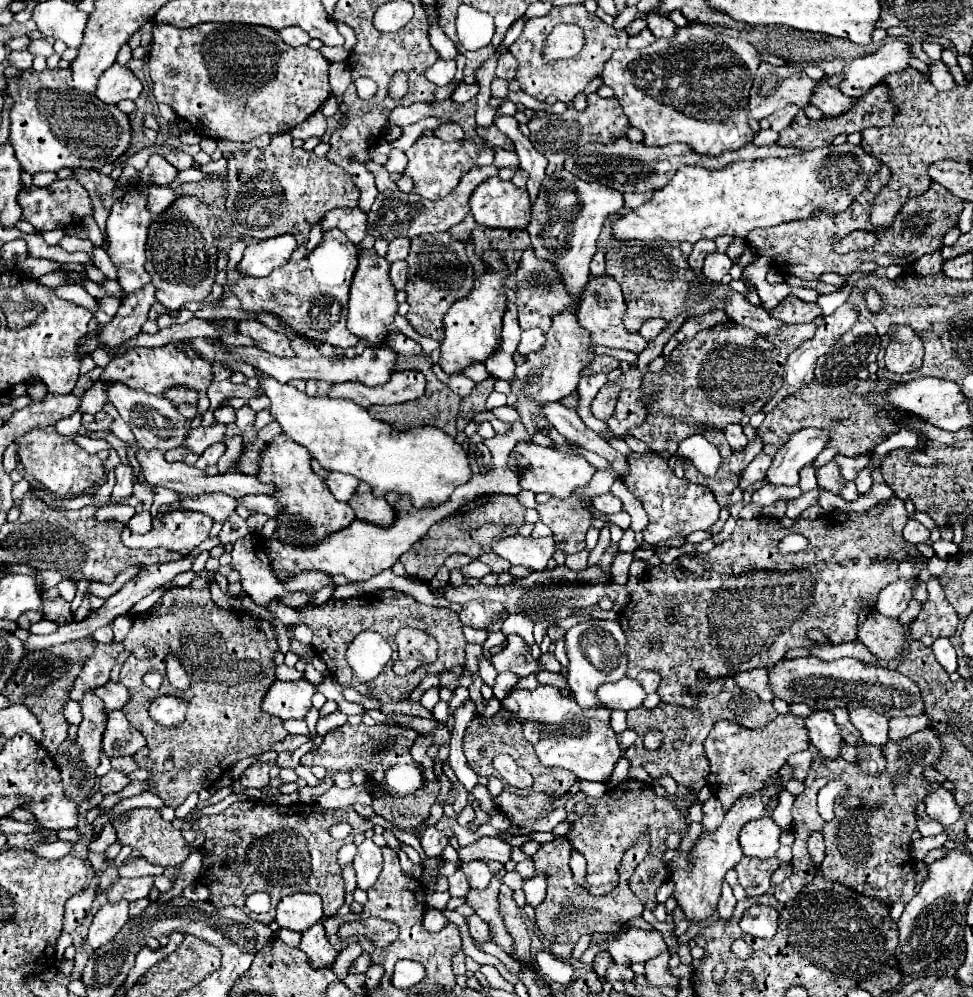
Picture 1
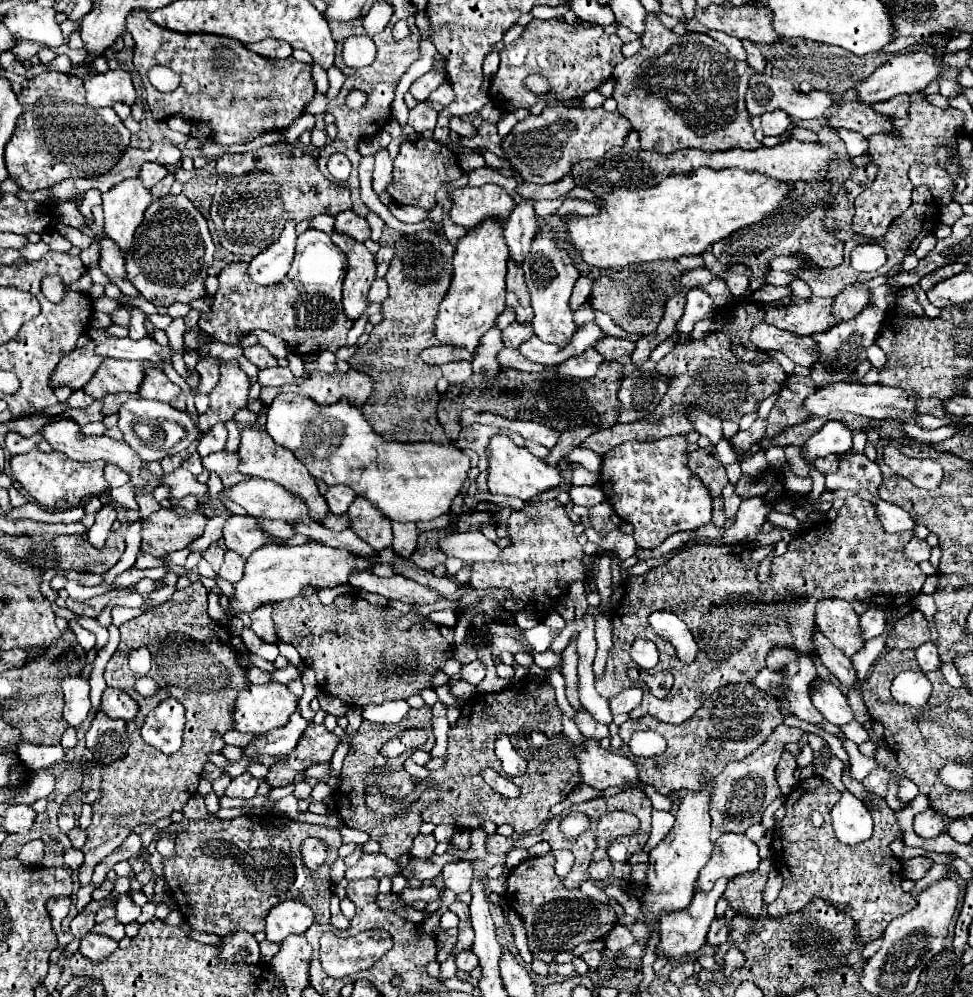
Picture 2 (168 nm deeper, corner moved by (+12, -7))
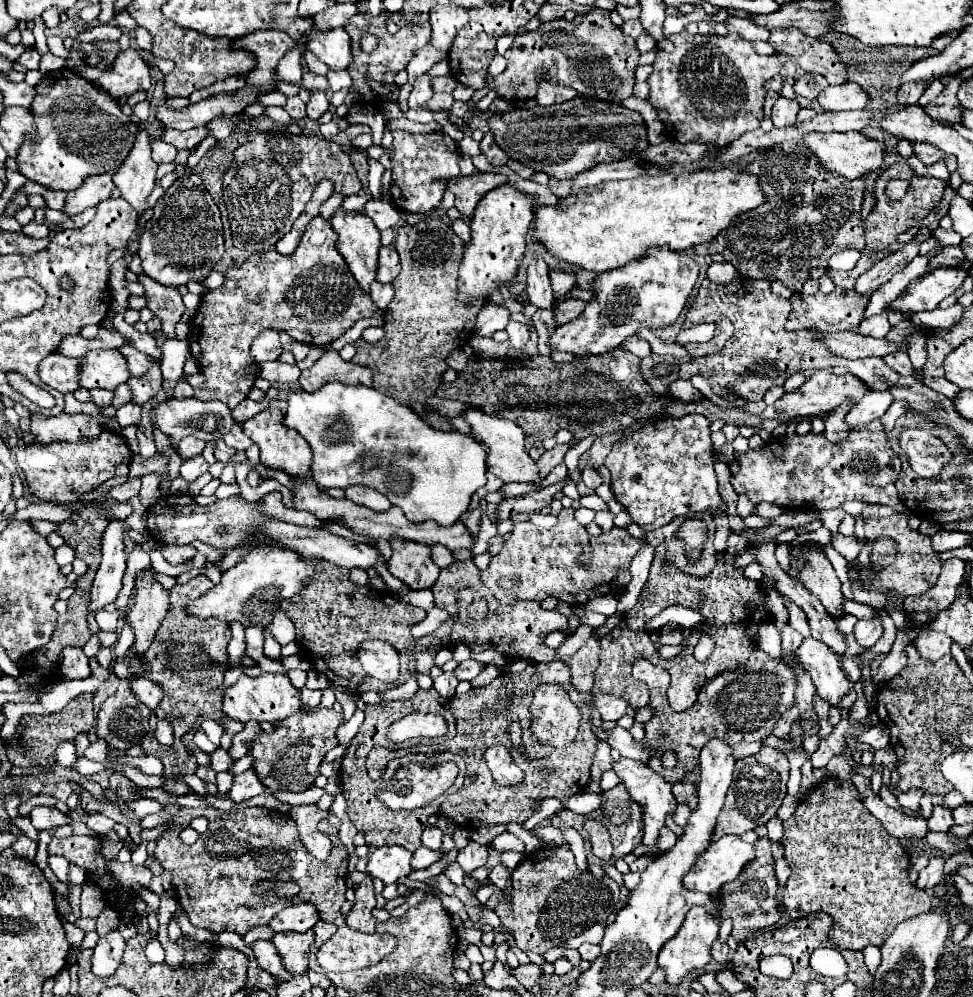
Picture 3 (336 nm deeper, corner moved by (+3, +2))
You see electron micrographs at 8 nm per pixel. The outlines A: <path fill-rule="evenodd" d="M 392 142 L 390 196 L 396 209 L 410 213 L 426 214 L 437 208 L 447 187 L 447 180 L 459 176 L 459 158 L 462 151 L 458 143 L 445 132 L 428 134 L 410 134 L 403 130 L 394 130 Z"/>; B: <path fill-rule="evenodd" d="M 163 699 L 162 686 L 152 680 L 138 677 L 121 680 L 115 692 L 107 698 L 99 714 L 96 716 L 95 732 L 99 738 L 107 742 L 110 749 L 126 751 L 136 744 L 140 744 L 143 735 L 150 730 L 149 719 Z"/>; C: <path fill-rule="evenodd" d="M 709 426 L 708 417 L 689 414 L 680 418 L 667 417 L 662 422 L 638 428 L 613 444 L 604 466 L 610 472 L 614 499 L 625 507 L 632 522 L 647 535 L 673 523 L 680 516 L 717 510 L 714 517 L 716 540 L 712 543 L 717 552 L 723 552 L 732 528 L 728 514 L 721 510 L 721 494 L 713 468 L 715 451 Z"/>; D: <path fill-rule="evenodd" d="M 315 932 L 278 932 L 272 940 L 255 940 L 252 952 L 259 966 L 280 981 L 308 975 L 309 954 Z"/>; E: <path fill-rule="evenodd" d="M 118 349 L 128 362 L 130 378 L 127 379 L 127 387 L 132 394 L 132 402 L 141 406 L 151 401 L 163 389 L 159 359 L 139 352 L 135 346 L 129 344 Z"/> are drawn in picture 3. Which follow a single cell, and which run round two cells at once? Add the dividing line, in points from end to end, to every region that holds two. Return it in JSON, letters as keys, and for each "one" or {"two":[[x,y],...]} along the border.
{"A":"one","B":{"two":[[130,679],[129,687],[132,694],[151,711]]},"C":"one","D":{"two":[[270,940],[279,954],[284,968],[294,977]]},"E":{"two":[[158,363],[156,362],[143,375],[130,377]]}}

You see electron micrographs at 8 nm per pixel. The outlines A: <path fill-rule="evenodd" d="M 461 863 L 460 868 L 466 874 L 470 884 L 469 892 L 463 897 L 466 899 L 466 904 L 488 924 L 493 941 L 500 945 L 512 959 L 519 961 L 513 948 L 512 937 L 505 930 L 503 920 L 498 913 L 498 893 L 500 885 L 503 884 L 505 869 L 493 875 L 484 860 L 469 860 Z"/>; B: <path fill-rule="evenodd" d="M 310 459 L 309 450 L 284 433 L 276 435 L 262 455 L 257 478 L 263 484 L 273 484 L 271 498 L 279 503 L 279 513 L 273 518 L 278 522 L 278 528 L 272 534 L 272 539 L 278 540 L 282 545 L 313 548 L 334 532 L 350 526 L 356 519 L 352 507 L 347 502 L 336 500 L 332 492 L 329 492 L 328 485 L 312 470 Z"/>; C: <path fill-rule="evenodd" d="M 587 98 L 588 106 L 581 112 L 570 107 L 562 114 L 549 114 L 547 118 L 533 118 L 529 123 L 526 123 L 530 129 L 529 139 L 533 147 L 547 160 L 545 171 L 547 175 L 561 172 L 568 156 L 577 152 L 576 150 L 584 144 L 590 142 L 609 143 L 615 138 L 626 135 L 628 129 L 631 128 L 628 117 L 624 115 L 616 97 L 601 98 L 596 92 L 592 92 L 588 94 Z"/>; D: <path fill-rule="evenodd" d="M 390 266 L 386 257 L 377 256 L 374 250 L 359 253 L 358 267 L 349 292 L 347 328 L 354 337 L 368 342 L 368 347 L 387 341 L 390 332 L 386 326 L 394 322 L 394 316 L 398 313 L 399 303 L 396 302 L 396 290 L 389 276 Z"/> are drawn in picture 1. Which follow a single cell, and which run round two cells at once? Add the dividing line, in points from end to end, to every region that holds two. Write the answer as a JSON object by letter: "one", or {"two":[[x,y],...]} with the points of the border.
{"A":{"two":[[493,875],[489,882],[481,889],[470,887]]},"B":"one","C":"one","D":"one"}

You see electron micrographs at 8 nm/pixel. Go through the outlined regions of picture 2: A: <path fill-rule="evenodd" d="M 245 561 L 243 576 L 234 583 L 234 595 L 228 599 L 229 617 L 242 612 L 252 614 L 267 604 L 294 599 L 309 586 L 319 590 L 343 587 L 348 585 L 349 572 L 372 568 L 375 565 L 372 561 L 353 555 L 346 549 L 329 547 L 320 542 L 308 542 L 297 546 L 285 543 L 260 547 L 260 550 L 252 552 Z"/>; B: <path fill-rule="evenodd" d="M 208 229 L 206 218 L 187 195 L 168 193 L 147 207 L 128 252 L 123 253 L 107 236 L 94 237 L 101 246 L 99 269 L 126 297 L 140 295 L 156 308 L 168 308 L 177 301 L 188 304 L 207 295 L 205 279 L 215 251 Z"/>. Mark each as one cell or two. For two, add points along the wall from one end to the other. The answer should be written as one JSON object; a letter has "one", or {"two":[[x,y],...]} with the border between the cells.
{"A":"one","B":{"two":[[124,253],[124,273],[131,285],[140,294]]}}

